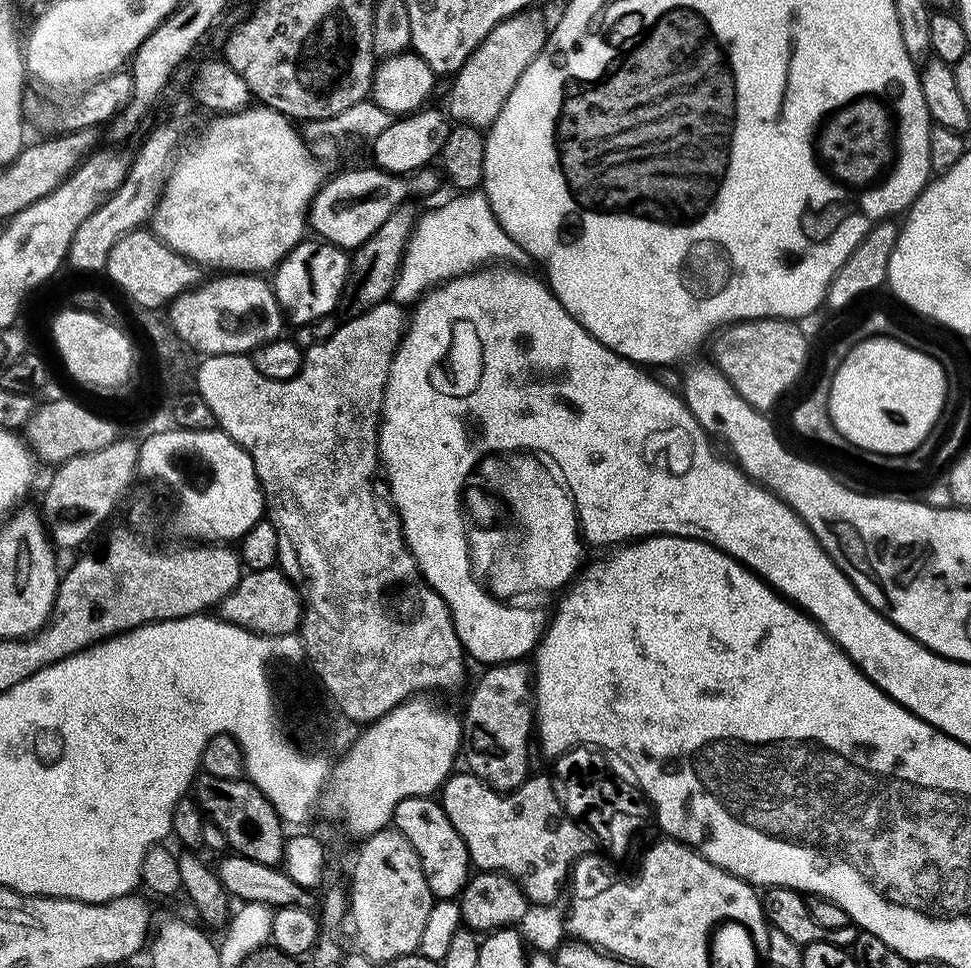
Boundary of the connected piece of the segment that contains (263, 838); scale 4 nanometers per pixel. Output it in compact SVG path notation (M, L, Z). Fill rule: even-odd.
M200 774L194 780L194 799L204 813L207 823L222 830L229 849L235 855L273 866L283 861L286 824L274 810L271 800L267 800L262 794L259 783L252 781L251 784L248 778L235 780Z

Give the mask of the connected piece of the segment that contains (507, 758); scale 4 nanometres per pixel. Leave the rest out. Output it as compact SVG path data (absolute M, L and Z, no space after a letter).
M511 660L505 664L494 664L483 669L476 680L468 705L462 711L462 760L467 771L478 777L495 792L512 792L523 780L528 779L528 739L534 736L534 672L527 668L524 660Z

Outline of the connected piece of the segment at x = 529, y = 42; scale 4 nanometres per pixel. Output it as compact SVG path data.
M540 10L519 12L498 22L498 26L482 38L474 54L470 54L460 71L455 73L452 89L448 92L447 115L456 124L469 124L481 130L491 128L498 114L502 114L506 98L510 98L514 86L518 86L518 78L522 78L526 66L530 66L544 49L549 31L549 21L544 21Z

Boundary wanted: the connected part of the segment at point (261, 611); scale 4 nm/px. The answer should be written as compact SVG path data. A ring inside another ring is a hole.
M274 567L257 572L245 571L236 588L219 603L218 612L231 624L258 632L261 636L291 636L300 627L304 605L300 589L283 570Z

